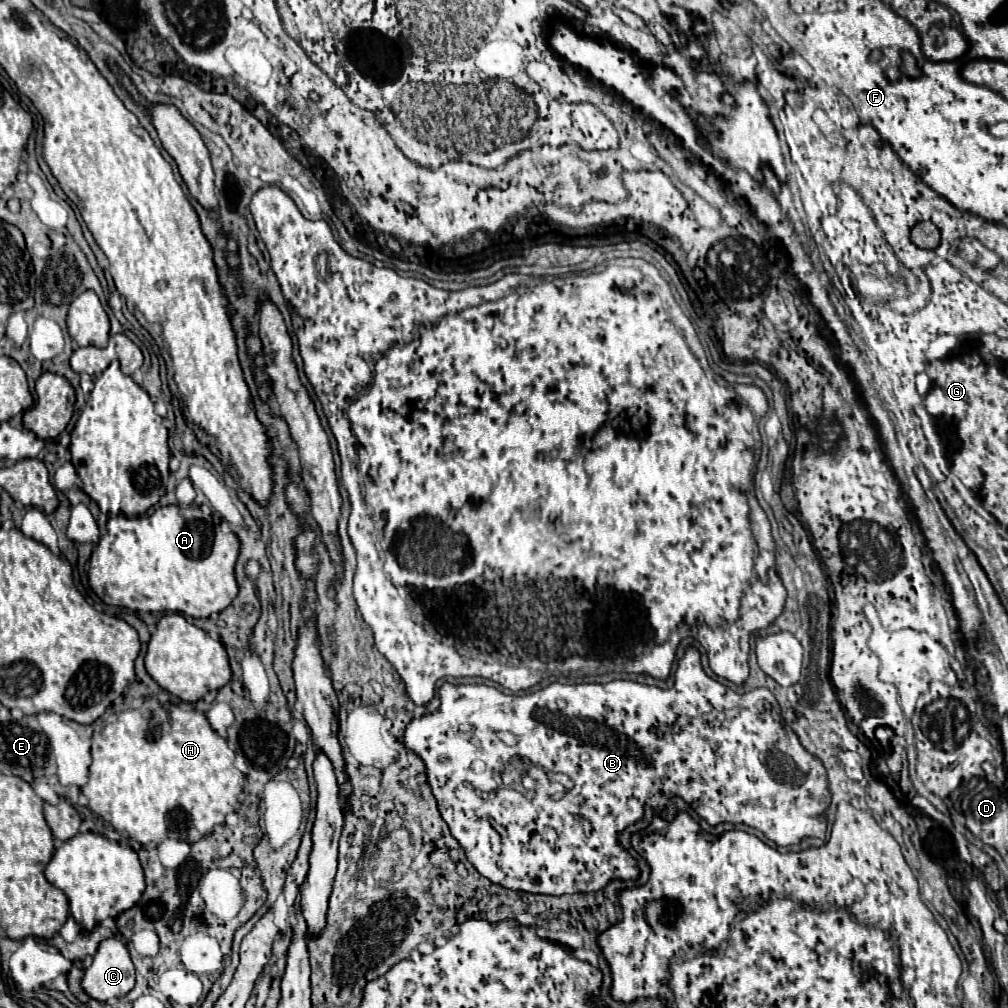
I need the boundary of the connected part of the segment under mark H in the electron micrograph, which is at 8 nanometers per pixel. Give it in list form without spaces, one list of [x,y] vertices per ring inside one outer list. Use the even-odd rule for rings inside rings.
[[[146,700],[142,708],[138,710],[126,710],[118,716],[116,722],[106,724],[106,728],[100,732],[100,738],[92,744],[92,764],[90,764],[90,780],[86,784],[86,798],[88,798],[88,808],[96,814],[102,816],[104,822],[112,824],[112,828],[116,832],[126,832],[130,838],[142,842],[142,844],[158,844],[166,838],[176,838],[182,840],[186,844],[194,844],[200,838],[204,838],[206,834],[210,834],[214,830],[214,826],[224,824],[226,814],[236,812],[238,808],[238,798],[242,794],[242,786],[244,786],[244,774],[234,766],[234,750],[228,746],[228,742],[224,738],[220,738],[212,728],[208,718],[202,712],[196,710],[180,710],[176,706],[172,708],[164,708],[160,702],[156,700]]]

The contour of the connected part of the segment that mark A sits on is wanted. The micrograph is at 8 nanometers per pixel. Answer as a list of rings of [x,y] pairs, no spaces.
[[[162,506],[152,516],[126,518],[116,516],[106,524],[104,534],[90,558],[88,580],[98,598],[110,606],[133,612],[178,612],[192,618],[208,618],[222,612],[238,594],[234,564],[238,558],[238,538],[222,524],[206,520],[202,510],[194,506]]]

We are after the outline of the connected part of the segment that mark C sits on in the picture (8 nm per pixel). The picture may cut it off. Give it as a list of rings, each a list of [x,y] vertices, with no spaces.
[[[108,938],[100,942],[94,962],[82,978],[82,988],[98,1002],[124,998],[134,988],[134,964],[120,940]]]

